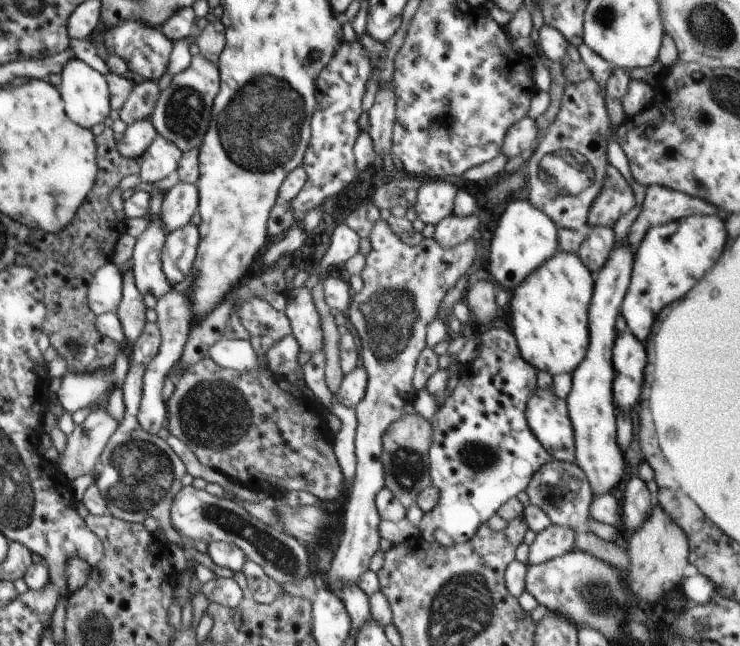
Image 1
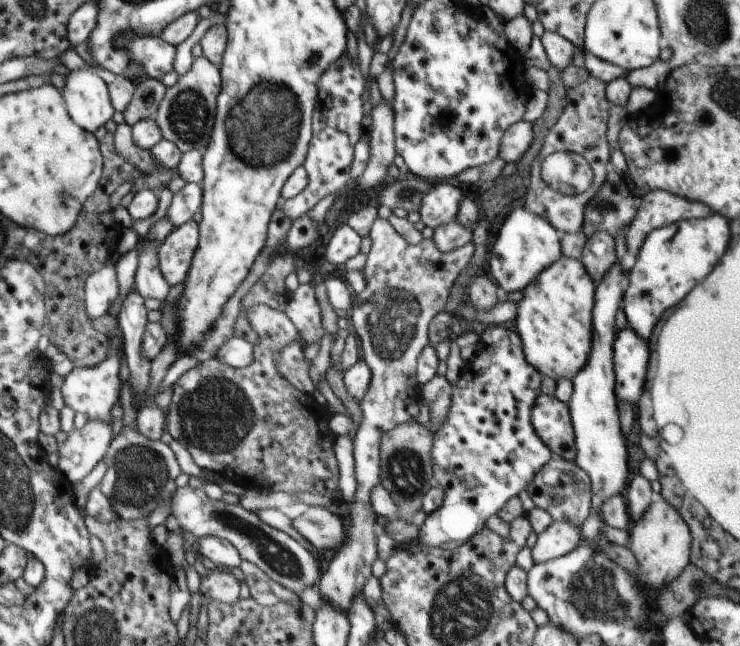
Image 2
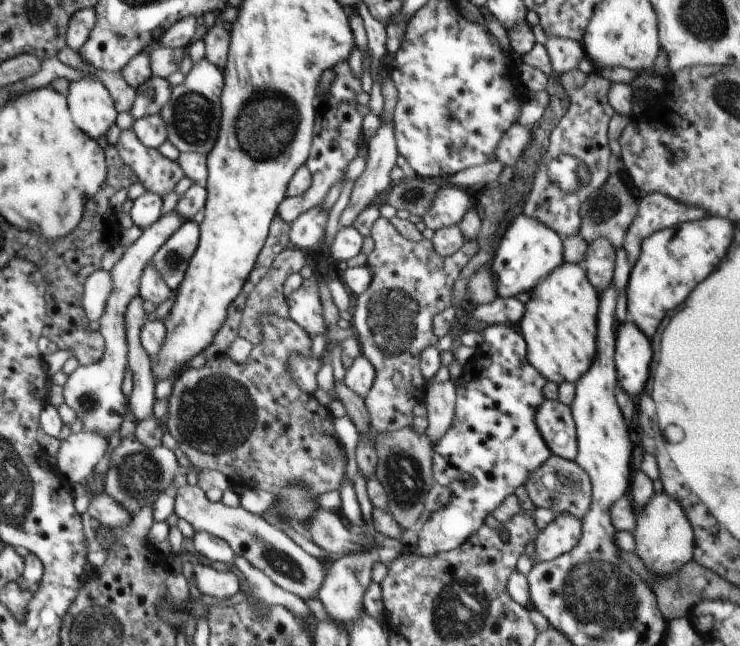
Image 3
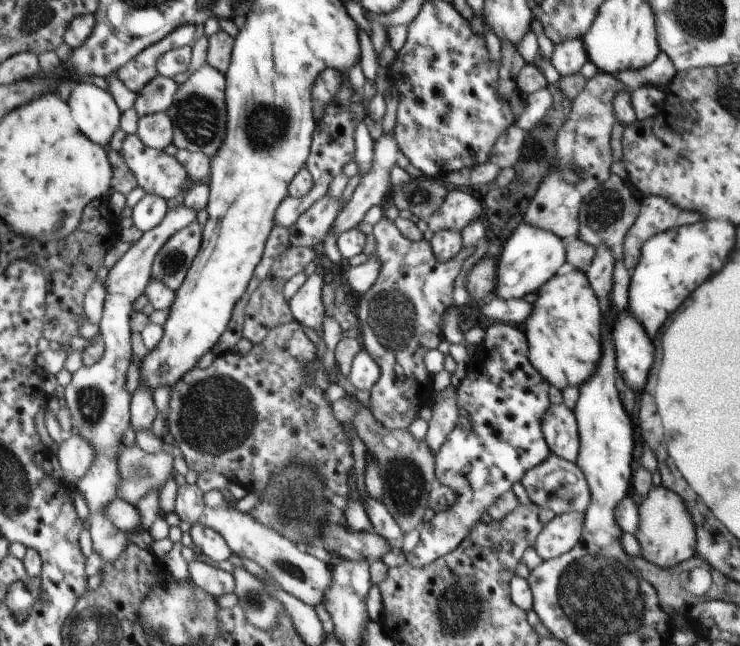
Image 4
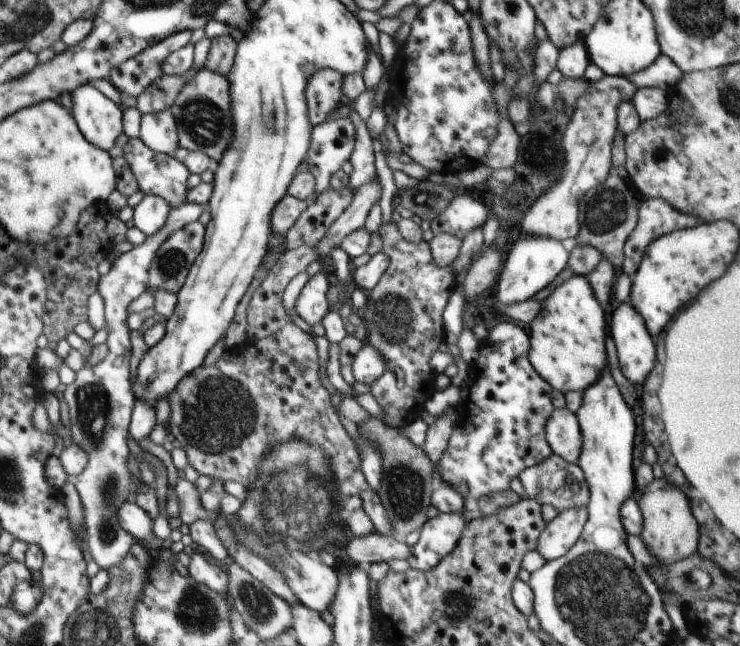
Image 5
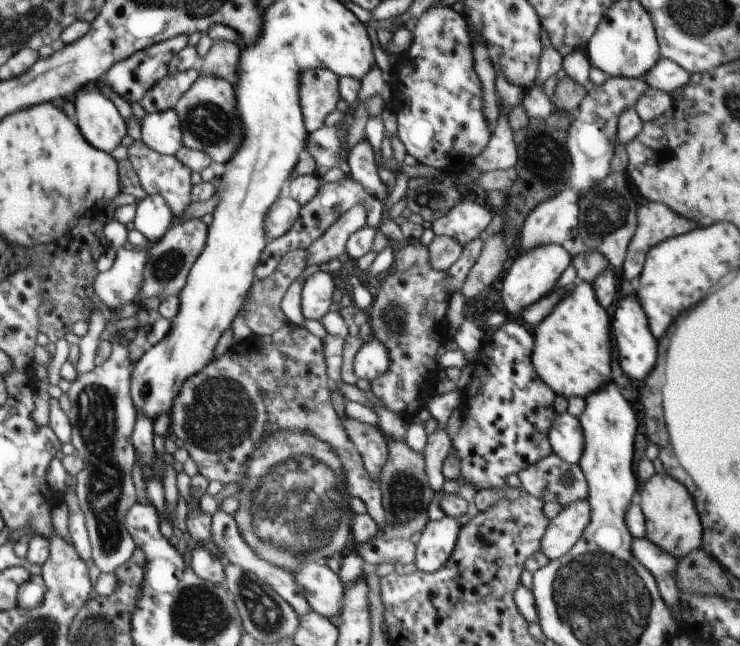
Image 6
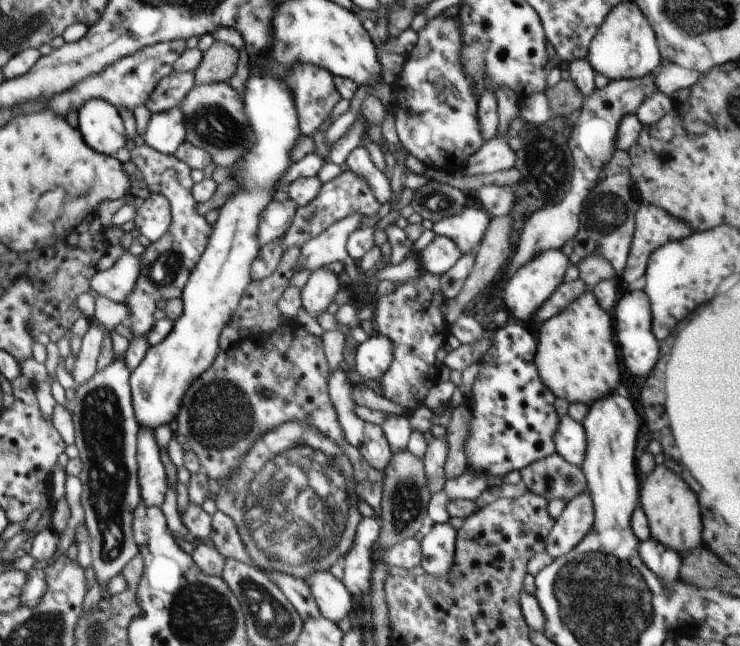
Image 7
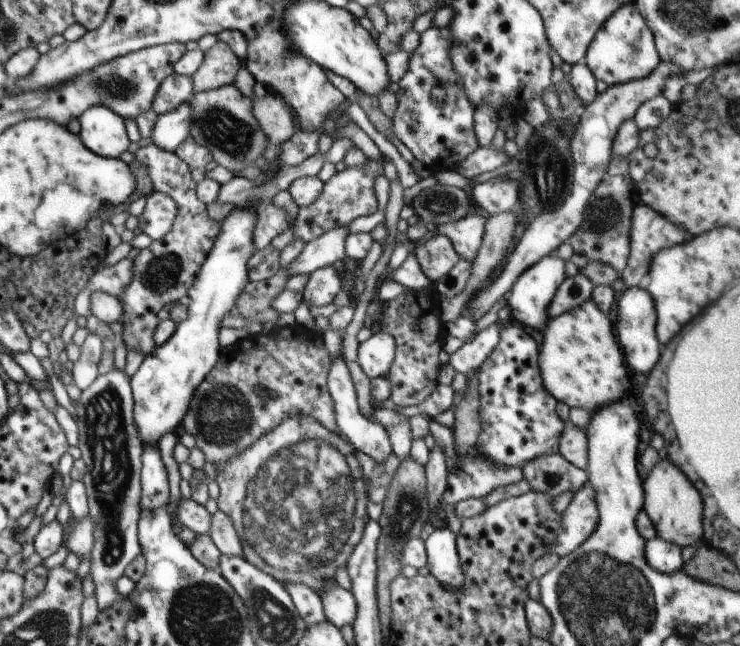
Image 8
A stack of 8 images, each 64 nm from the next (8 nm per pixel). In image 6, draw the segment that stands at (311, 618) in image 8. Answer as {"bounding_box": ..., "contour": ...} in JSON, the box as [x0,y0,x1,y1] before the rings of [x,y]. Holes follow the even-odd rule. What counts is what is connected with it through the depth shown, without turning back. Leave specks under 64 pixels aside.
{"bounding_box":[211,508,314,617],"contour":[[[220,508],[211,516],[211,540],[230,563],[240,565],[243,569],[253,572],[258,579],[262,579],[264,583],[272,586],[292,606],[297,615],[301,617],[314,611],[305,597],[304,589],[296,582],[294,575],[270,564],[268,561],[262,560],[242,538],[235,518]]]}

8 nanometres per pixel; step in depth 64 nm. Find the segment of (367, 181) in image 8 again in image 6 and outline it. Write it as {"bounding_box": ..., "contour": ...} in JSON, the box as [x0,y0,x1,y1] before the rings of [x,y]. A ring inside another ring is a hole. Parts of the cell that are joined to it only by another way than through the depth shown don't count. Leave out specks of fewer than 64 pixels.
{"bounding_box":[253,174,382,279],"contour":[[[349,174],[339,181],[331,183],[321,183],[316,196],[299,207],[299,215],[296,222],[281,237],[271,240],[264,247],[264,252],[259,256],[259,261],[255,264],[253,273],[256,279],[266,278],[273,273],[284,254],[296,249],[307,249],[312,242],[320,238],[321,234],[332,226],[347,210],[356,205],[363,205],[367,214],[367,225],[371,227],[380,226],[382,220],[382,201],[377,199],[369,190],[366,190],[362,184],[356,182]]]}

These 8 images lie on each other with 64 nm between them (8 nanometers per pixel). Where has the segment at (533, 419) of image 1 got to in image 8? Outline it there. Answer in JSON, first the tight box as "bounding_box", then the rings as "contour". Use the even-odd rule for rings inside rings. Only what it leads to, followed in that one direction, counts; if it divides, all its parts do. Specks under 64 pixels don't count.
{"bounding_box":[559,421,588,471],"contour":[[[570,421],[566,422],[564,432],[559,440],[559,450],[562,456],[574,466],[587,471],[588,439],[587,434],[580,427],[574,427]]]}

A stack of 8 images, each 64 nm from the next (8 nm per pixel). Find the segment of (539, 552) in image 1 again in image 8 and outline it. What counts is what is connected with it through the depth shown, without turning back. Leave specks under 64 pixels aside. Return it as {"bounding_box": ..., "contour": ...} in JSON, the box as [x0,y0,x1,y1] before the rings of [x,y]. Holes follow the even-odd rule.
{"bounding_box":[553,482,598,557],"contour":[[[588,482],[575,492],[571,503],[562,514],[553,552],[560,557],[573,553],[598,526],[596,491]]]}

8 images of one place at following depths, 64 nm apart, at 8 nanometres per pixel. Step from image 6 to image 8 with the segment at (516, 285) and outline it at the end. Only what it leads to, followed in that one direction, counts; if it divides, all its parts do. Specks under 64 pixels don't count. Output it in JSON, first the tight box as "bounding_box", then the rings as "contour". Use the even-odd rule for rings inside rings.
{"bounding_box":[506,254,565,332],"contour":[[[555,254],[541,258],[535,265],[526,269],[512,285],[506,295],[507,306],[511,309],[511,320],[543,332],[549,318],[548,307],[556,296],[558,287],[565,281],[565,262]]]}

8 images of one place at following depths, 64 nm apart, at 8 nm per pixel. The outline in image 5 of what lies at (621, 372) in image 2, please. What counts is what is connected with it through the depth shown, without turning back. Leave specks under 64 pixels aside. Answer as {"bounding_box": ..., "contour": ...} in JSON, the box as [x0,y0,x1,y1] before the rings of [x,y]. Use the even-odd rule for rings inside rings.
{"bounding_box":[608,302,656,384],"contour":[[[630,302],[621,303],[613,312],[608,334],[616,345],[620,370],[630,382],[642,384],[656,362],[653,336]]]}

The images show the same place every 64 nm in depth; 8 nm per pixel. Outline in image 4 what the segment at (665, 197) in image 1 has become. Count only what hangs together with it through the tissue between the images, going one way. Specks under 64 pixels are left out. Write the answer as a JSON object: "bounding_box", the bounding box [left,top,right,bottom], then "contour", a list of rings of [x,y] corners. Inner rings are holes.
{"bounding_box":[623,195,703,271],"contour":[[[647,195],[640,202],[638,218],[623,242],[623,263],[633,271],[641,257],[641,248],[649,238],[664,231],[700,222],[703,216],[674,206],[667,198]]]}

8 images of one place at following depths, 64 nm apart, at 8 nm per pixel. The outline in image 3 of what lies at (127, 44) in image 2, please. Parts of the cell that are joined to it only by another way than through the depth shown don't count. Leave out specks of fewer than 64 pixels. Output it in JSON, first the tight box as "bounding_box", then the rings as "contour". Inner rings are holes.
{"bounding_box":[143,42,187,78],"contour":[[[154,42],[145,47],[143,59],[151,62],[152,76],[168,78],[170,74],[179,70],[183,59],[187,56],[187,50],[183,48],[169,49]]]}

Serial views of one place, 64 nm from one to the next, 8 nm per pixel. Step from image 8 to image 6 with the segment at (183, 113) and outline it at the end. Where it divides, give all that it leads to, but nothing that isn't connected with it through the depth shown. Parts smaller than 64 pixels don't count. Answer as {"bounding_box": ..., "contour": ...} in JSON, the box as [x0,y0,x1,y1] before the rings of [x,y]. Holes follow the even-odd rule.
{"bounding_box":[141,109,183,156],"contour":[[[174,109],[157,113],[147,113],[141,124],[141,140],[148,148],[163,155],[175,156],[175,152],[183,145],[180,119]]]}

